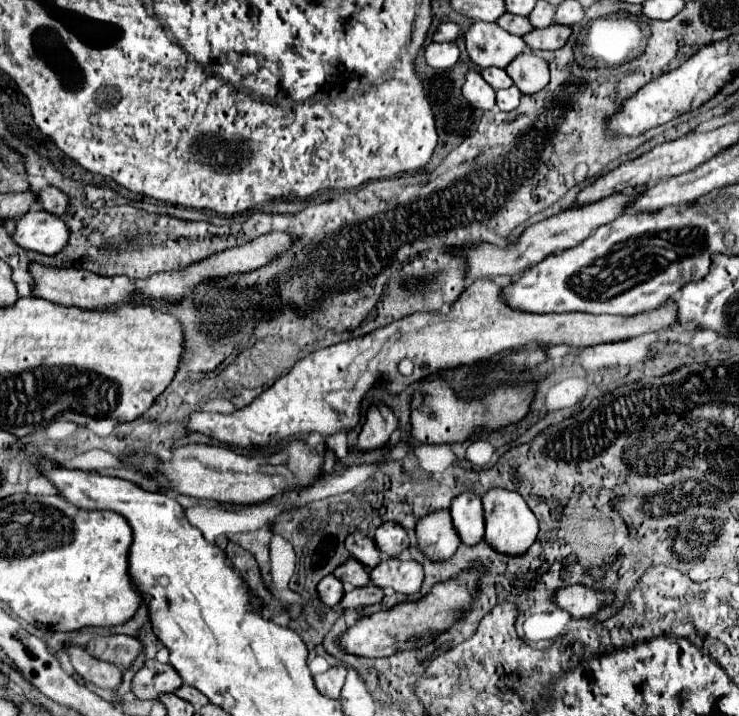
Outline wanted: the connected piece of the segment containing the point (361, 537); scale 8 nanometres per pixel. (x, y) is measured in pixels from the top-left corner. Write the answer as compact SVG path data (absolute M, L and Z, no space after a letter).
M359 531L351 533L347 537L347 541L345 541L345 547L349 549L351 557L359 559L369 569L373 569L381 561L381 551L379 551L377 543L369 535L365 535L365 533L359 533Z

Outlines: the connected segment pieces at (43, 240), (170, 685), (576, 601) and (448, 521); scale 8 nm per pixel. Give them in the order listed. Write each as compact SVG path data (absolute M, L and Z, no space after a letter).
M41 209L25 213L17 221L13 237L23 249L31 249L43 255L57 255L67 247L71 229L63 219Z
M149 659L133 677L131 691L137 695L137 699L155 699L161 693L177 691L181 685L183 685L181 677L169 663Z
M575 583L575 585L563 585L559 589L555 589L551 601L561 607L567 609L571 613L573 619L589 619L593 615L597 615L603 607L609 607L615 599L615 593L611 589L605 591L595 591L583 583Z
M449 509L433 511L425 519L421 519L421 523L417 523L417 541L421 547L429 545L427 549L423 549L429 559L449 559L461 543Z

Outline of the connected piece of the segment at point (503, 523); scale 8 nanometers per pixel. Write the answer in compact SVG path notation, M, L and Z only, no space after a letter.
M493 487L483 495L485 503L485 539L489 541L491 547L495 547L499 553L505 555L523 555L527 551L529 545L533 545L539 525L537 519L533 515L533 511L529 509L529 505L525 503L525 499L517 493L517 491L507 491L501 487Z

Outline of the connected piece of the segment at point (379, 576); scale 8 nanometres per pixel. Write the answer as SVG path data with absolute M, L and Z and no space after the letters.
M385 559L371 571L371 583L377 587L393 587L399 593L413 595L423 583L423 567L413 559Z

